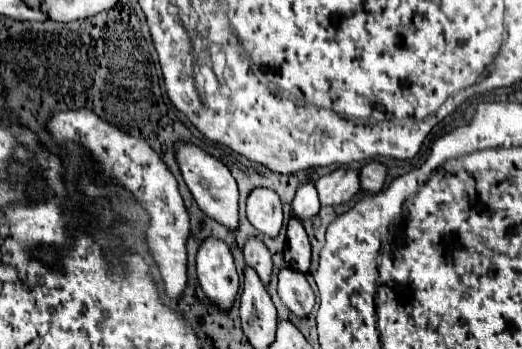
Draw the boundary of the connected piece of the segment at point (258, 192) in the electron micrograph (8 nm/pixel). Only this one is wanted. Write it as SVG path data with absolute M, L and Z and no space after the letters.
M268 188L252 190L246 204L246 216L260 234L276 238L282 228L282 204L278 194Z

